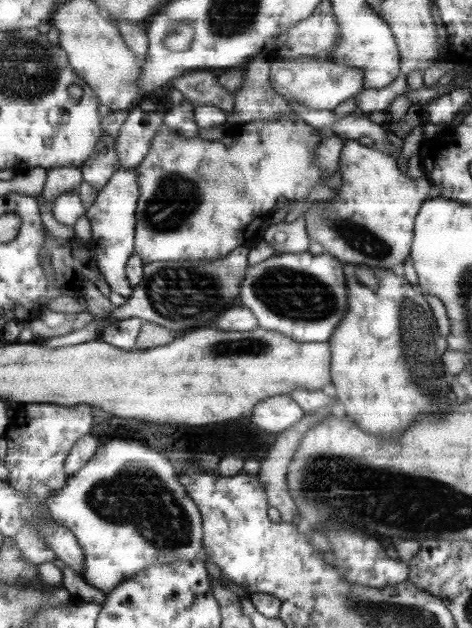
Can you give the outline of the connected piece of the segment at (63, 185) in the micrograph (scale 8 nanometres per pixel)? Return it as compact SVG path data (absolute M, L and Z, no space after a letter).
M53 167L47 169L47 176L41 195L52 207L53 199L61 193L78 190L78 185L83 181L84 175L81 168L77 167Z

